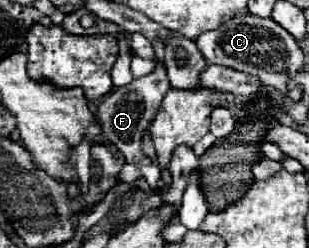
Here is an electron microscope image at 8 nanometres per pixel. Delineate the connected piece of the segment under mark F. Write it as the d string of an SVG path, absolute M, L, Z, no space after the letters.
M155 60L155 70L139 80L133 80L131 84L127 84L123 90L113 90L111 94L107 94L103 98L103 102L97 106L95 118L101 126L101 136L105 136L109 142L117 142L117 148L125 154L127 162L139 162L145 158L139 142L143 132L149 128L149 122L153 120L163 94L171 88L169 78L167 78L167 70L163 66L163 62Z

